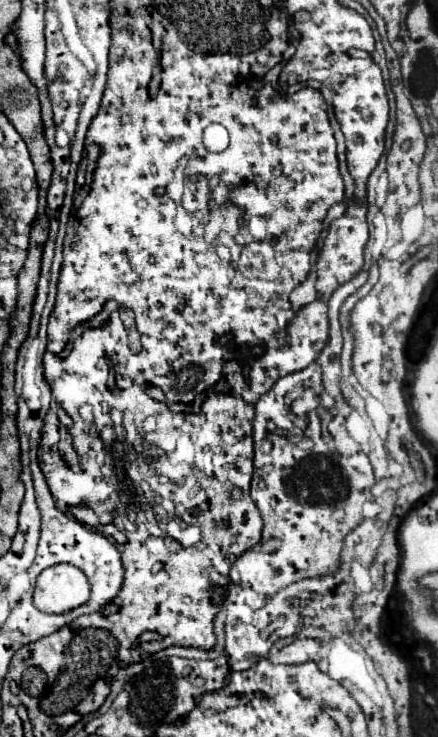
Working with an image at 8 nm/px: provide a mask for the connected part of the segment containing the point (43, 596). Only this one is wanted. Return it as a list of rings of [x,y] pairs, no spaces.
[[[60,563],[38,575],[34,605],[44,613],[68,613],[90,599],[88,577],[74,565]]]

